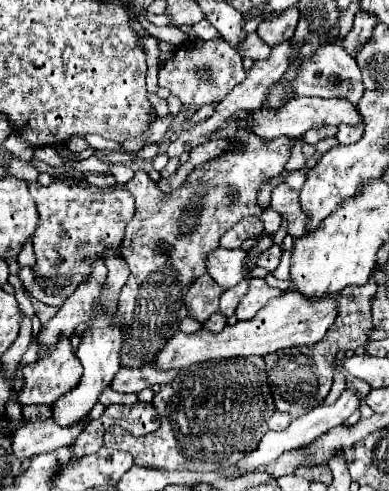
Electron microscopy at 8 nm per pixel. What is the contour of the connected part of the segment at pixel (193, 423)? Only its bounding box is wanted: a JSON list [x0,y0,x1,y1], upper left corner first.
[104,356,276,472]

